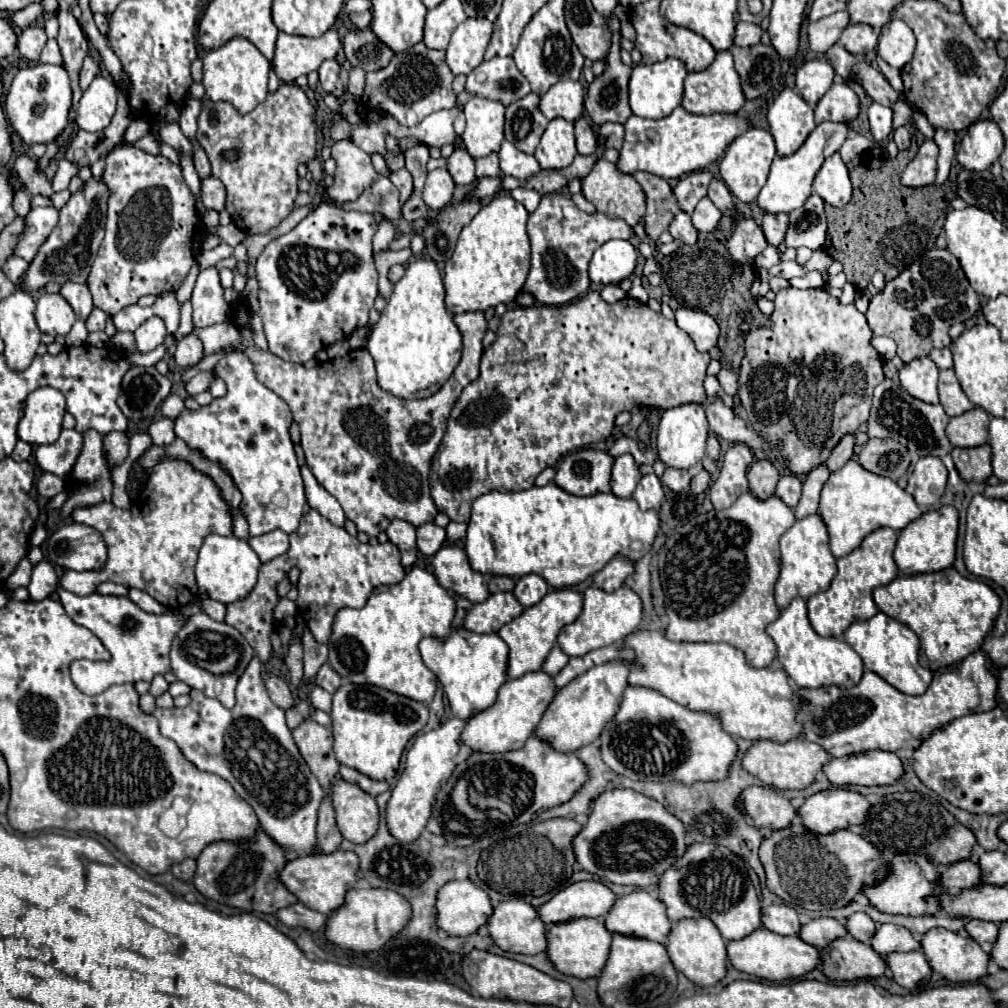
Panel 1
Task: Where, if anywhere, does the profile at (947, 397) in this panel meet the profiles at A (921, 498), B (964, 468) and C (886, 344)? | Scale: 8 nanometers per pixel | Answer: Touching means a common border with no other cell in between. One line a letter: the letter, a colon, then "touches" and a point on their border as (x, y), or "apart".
A: apart
B: apart
C: apart

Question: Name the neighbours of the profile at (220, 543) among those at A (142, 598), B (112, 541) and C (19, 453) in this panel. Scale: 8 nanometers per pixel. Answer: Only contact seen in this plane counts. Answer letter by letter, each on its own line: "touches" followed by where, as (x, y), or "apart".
A: apart
B: touches (197, 556)
C: apart

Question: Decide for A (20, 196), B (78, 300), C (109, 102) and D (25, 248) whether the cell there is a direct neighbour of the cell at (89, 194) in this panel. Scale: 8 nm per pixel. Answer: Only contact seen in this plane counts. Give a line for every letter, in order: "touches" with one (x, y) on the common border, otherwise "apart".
A: apart
B: touches (73, 282)
C: apart
D: touches (47, 237)

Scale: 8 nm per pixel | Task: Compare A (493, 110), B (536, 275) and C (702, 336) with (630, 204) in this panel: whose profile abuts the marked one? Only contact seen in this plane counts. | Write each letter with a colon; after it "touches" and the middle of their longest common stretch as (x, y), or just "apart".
A: apart
B: touches (614, 219)
C: apart

